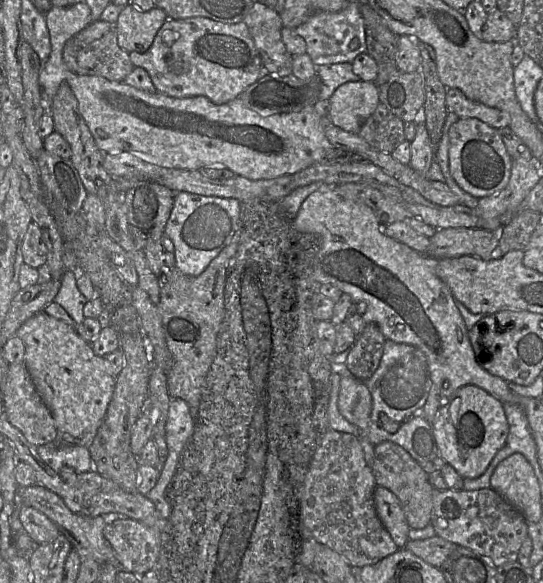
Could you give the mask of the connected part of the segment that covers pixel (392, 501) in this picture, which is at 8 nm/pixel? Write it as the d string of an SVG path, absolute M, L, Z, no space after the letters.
M377 485L374 491L374 505L380 521L395 544L399 548L404 548L409 541L408 533L411 528L397 496Z

